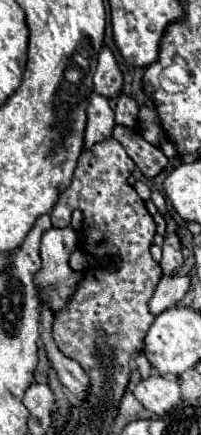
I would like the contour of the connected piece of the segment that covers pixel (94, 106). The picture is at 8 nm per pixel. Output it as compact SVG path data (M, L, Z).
M93 92L89 96L89 106L87 106L85 144L91 146L95 142L101 142L101 140L109 138L113 126L115 126L115 112L111 108L109 98Z

